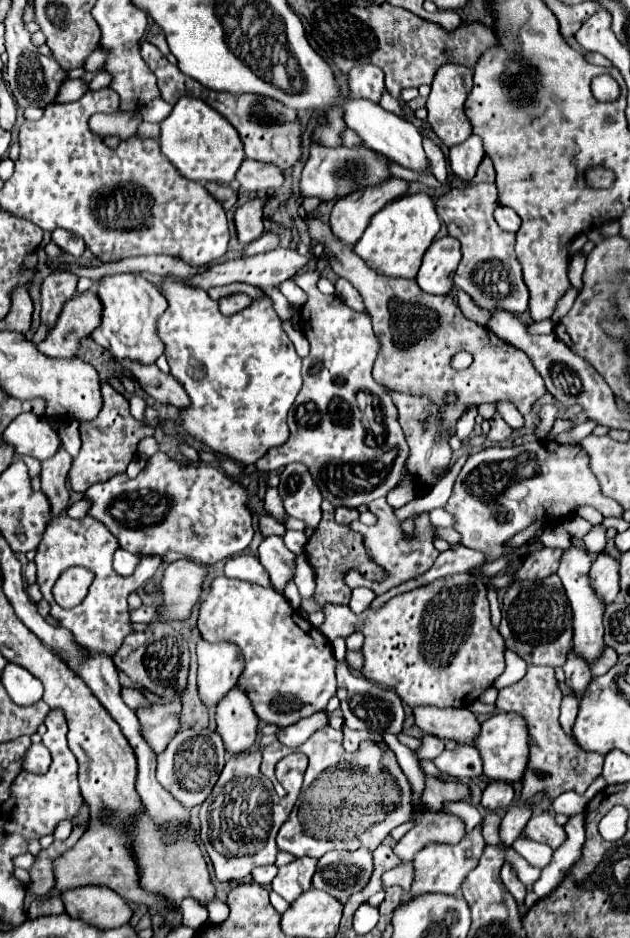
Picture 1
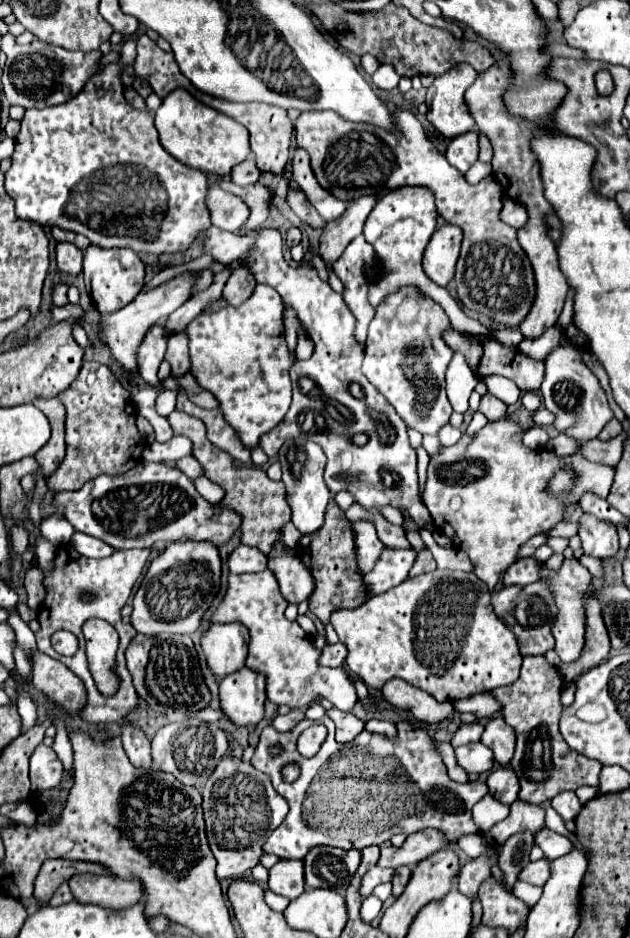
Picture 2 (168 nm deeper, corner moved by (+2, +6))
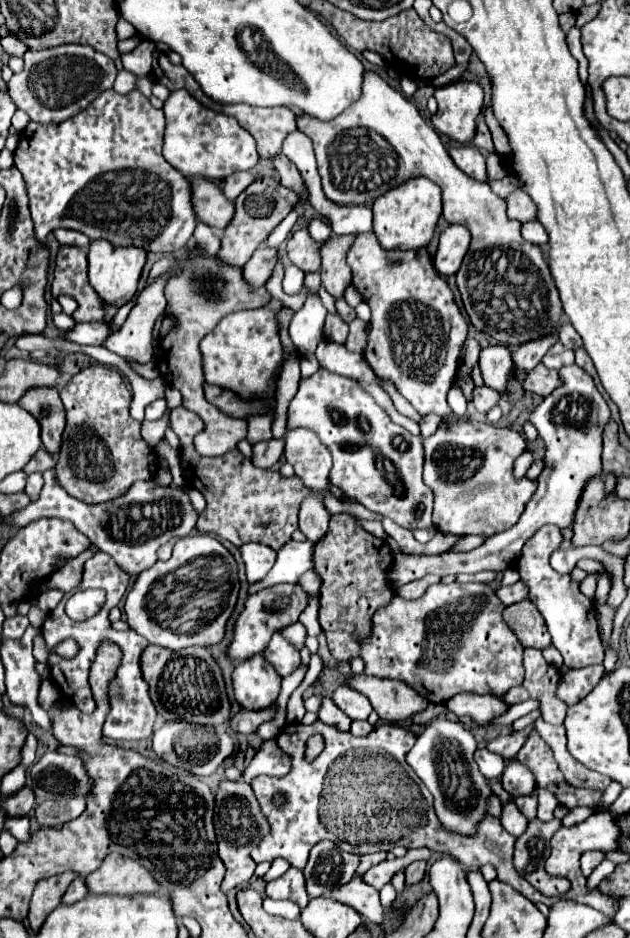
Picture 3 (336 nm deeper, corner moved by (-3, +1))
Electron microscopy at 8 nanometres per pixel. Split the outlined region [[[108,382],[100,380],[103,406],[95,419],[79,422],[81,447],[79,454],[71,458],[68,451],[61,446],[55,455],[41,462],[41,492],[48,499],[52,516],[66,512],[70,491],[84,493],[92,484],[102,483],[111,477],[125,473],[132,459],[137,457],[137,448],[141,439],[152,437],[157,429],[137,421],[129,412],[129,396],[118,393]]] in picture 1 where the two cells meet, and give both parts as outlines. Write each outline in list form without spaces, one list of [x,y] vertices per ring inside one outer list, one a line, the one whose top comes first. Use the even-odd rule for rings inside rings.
[[[100,380],[103,402],[101,411],[95,419],[79,422],[81,447],[68,473],[69,488],[76,493],[84,493],[92,484],[125,473],[129,463],[137,457],[137,445],[141,439],[152,437],[157,432],[156,428],[148,427],[133,418],[129,412],[129,396],[123,396],[113,388],[108,381]]]
[[[61,446],[55,455],[41,462],[41,492],[48,499],[52,516],[66,512],[70,498],[68,473],[72,466],[73,458]]]

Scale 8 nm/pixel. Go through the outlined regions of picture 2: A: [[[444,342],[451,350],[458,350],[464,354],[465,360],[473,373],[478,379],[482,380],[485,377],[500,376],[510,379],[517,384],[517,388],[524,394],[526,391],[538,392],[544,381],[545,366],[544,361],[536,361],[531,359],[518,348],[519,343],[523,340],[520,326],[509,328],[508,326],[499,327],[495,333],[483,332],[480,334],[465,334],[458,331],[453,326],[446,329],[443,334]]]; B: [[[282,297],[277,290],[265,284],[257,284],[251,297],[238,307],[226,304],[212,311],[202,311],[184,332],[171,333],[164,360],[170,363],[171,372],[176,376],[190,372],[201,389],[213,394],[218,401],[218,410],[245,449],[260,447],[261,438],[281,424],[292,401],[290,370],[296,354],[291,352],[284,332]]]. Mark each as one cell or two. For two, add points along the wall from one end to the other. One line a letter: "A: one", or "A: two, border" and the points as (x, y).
A: two, border (492, 334), (494, 338), (507, 346), (517, 346)
B: two, border (184, 331), (187, 337), (190, 371)

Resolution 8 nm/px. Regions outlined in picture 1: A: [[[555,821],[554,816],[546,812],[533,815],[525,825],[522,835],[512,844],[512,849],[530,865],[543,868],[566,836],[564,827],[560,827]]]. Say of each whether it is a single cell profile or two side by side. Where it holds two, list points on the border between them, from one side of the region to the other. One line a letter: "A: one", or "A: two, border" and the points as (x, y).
A: two, border (520, 837), (545, 842), (553, 850)

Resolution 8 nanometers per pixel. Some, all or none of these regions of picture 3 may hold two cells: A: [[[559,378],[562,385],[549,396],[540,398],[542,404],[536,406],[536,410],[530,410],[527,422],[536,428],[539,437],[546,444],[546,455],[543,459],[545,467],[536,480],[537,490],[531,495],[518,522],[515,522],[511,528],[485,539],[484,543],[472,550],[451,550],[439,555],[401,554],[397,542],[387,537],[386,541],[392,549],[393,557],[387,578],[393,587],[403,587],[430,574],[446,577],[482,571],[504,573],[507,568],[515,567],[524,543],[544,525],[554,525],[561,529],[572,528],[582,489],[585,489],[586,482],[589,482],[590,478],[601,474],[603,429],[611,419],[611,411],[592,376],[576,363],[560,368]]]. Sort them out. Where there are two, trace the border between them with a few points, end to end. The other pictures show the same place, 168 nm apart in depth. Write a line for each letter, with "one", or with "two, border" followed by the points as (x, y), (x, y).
A: one

